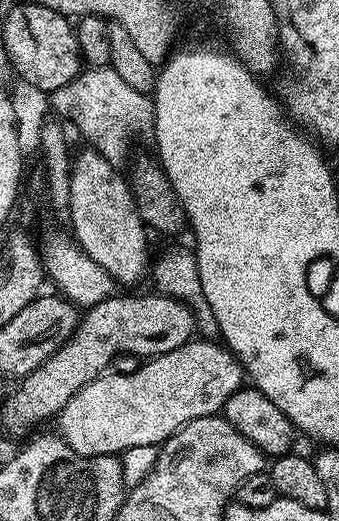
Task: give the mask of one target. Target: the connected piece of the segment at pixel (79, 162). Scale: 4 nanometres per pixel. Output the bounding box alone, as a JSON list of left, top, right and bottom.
[69,147,153,285]

